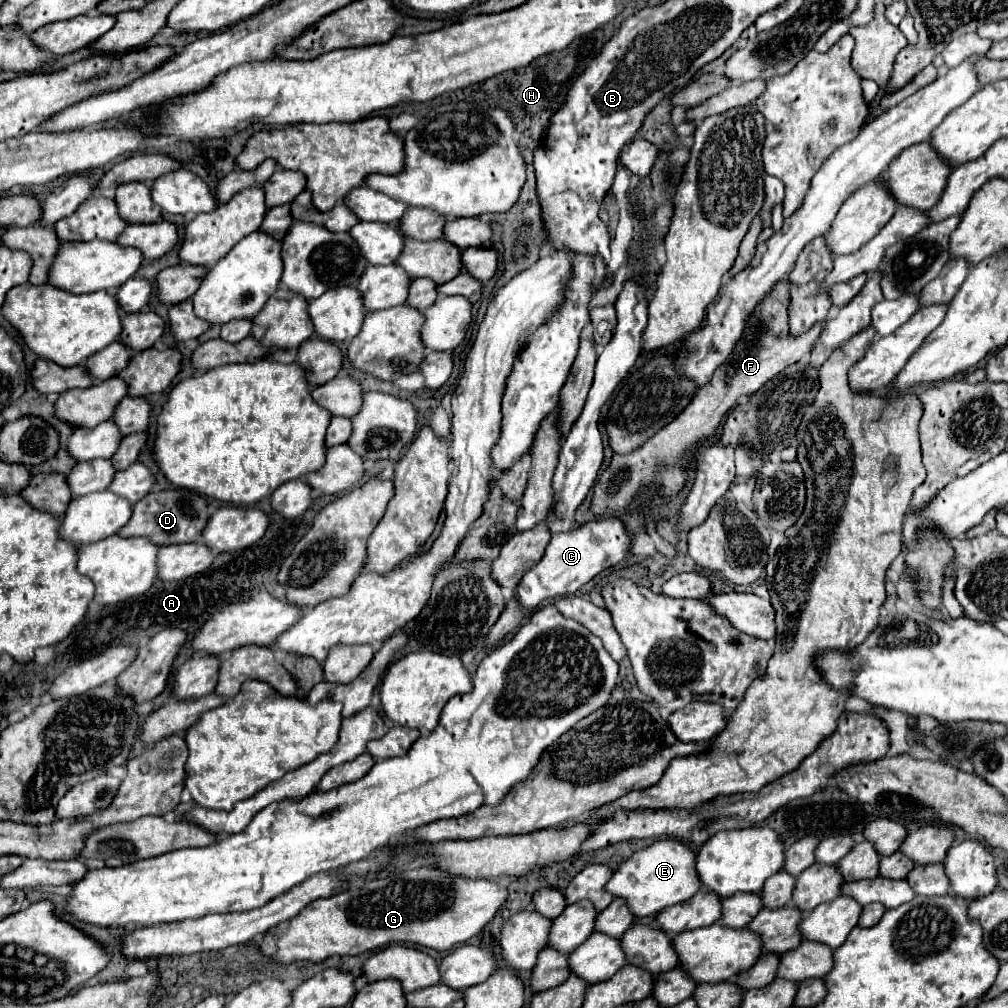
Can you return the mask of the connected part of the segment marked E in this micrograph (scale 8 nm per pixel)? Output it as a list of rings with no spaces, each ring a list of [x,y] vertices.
[[[656,840],[648,848],[642,848],[632,854],[620,868],[616,868],[606,884],[606,890],[618,898],[626,898],[628,908],[636,918],[652,916],[668,906],[690,900],[698,892],[700,884],[698,874],[694,872],[694,856],[696,852],[680,840]]]

